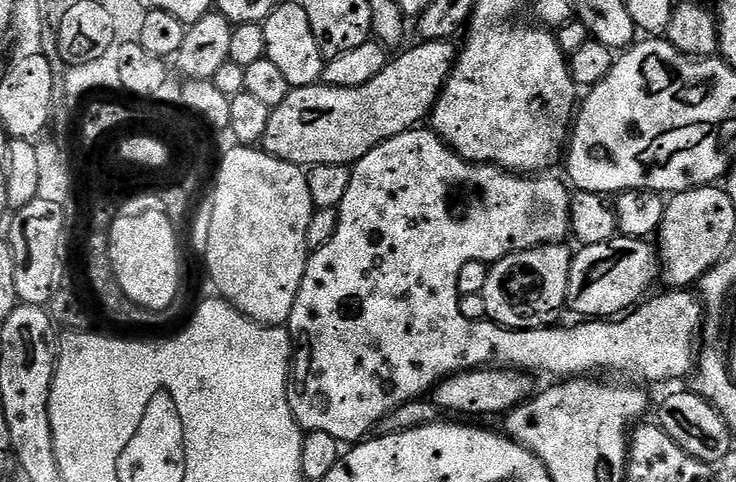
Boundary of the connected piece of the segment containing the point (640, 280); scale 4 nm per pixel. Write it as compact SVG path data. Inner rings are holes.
M617 234L602 244L581 247L580 252L577 251L572 257L567 307L573 308L580 318L616 318L635 309L649 295L648 287L658 280L662 272L657 249L653 245L651 248L648 244L651 243L647 239L635 240Z

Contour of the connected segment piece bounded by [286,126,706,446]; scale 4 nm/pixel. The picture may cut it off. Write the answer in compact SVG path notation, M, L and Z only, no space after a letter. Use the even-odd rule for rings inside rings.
M424 126L382 142L377 148L370 150L370 154L356 161L352 168L350 190L346 190L346 198L342 198L338 209L336 232L326 246L315 249L309 255L302 286L298 290L298 298L286 321L288 334L294 345L294 379L288 389L288 401L297 424L305 433L330 434L337 442L343 442L345 445L348 443L348 446L355 445L371 433L368 431L375 424L383 425L385 420L392 413L397 413L404 404L427 397L440 381L456 376L460 372L470 372L489 366L507 366L509 369L531 374L533 377L556 376L552 378L584 378L589 374L600 374L596 372L613 372L616 375L613 377L623 378L636 386L660 384L663 380L680 380L693 371L698 359L698 337L706 323L706 313L703 304L693 293L691 296L691 291L688 290L665 291L665 296L641 303L623 318L616 318L611 322L580 322L577 328L553 326L529 332L517 332L499 326L480 328L484 326L475 320L468 320L460 313L461 295L458 290L458 278L462 274L462 268L470 261L477 260L479 264L492 266L495 265L495 260L500 260L511 252L527 254L545 246L559 245L567 241L564 239L569 239L572 230L572 196L563 179L562 181L551 180L550 177L551 175L548 174L540 174L535 178L529 178L524 174L506 172L494 164L471 163L452 151L435 132Z

